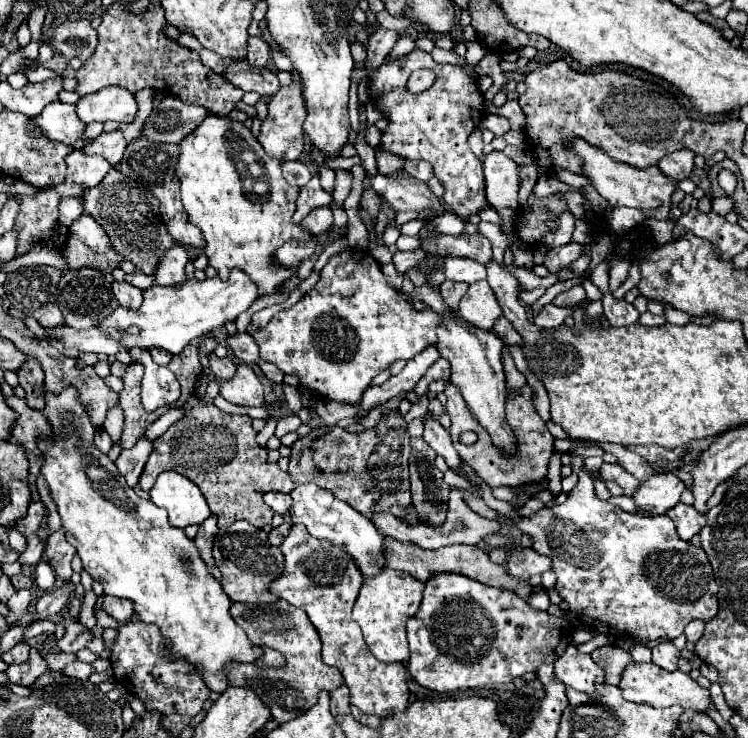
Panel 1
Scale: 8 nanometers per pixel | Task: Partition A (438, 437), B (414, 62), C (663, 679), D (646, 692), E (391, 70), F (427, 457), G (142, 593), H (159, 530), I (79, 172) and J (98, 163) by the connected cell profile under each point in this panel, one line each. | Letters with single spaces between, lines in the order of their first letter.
A
B E
C D
F
G H
I J

